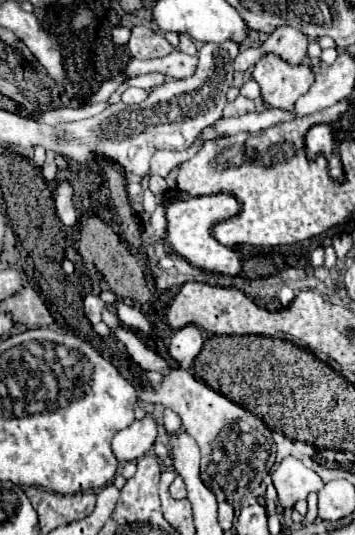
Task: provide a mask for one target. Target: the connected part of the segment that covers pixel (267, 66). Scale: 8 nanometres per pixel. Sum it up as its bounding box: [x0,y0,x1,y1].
[253,54,315,110]

